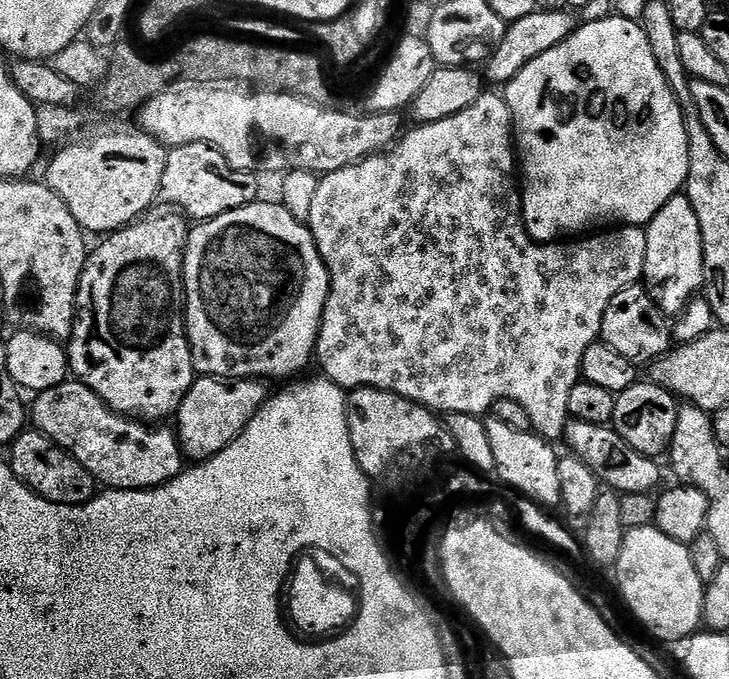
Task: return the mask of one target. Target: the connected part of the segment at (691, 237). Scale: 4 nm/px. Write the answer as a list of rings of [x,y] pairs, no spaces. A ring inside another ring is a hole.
[[[687,195],[670,198],[658,214],[646,226],[646,262],[642,283],[650,298],[666,314],[680,314],[704,287],[704,263],[702,262],[702,226],[698,226],[698,214],[690,206]]]

